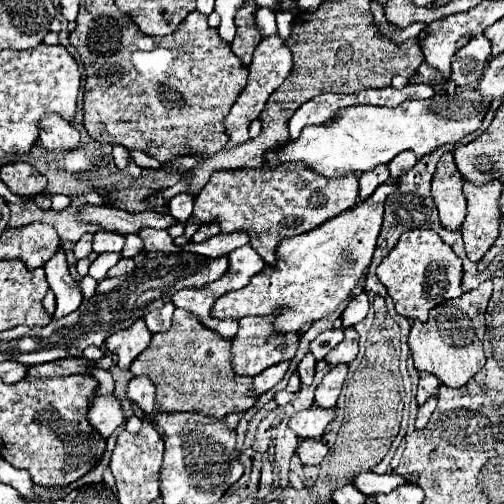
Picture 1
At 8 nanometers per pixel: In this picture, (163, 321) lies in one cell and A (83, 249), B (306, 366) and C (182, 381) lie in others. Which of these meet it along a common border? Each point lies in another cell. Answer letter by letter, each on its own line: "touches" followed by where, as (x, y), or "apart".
A: apart
B: apart
C: touches (170, 325)

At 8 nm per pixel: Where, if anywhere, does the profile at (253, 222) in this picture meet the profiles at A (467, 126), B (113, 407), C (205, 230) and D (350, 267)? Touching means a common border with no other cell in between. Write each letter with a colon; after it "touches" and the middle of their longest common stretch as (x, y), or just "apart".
A: touches (309, 168)
B: apart
C: touches (213, 222)
D: touches (306, 232)

